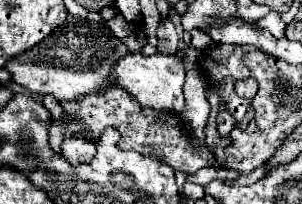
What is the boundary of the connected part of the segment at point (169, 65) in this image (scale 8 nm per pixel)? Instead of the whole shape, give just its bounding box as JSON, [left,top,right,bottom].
[113,54,185,114]

